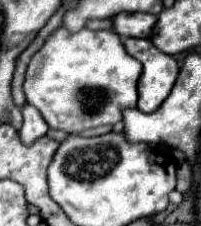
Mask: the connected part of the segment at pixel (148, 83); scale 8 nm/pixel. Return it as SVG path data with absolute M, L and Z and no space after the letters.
M126 39L126 51L142 63L138 81L138 109L152 113L170 95L178 77L178 63L174 57L158 51L150 39Z

